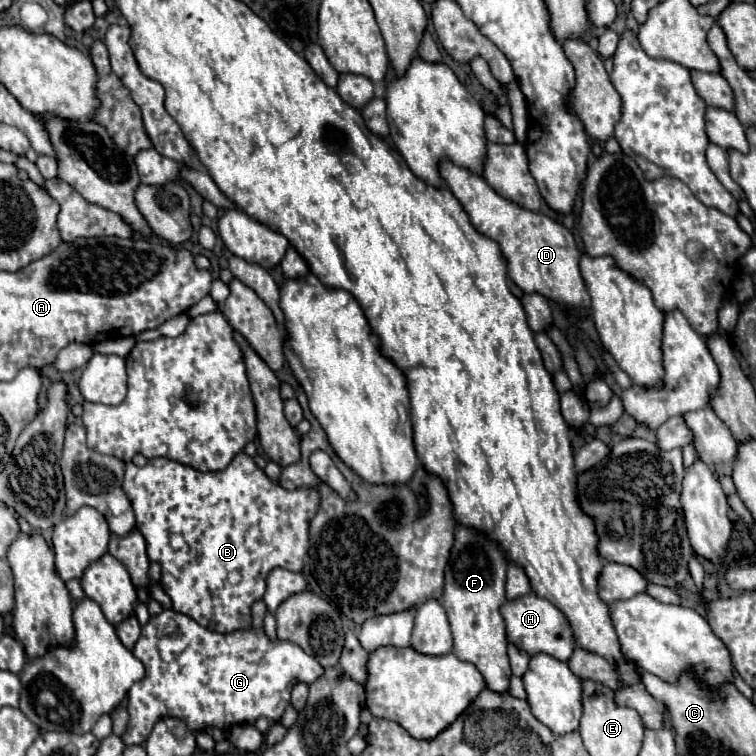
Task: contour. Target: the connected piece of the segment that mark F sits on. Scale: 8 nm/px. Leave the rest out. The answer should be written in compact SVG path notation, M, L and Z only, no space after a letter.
M458 527L454 547L450 553L450 563L446 569L444 595L440 599L446 609L448 623L454 639L454 655L462 661L474 663L482 673L484 683L494 693L510 691L510 661L506 653L506 629L500 615L500 607L504 605L504 585L506 585L506 559L504 553L486 539L476 529Z

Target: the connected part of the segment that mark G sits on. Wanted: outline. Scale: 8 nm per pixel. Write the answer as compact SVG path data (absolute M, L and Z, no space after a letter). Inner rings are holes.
M256 601L252 605L252 629L250 631L236 631L232 635L222 635L216 631L210 631L202 625L198 625L192 617L164 609L160 615L150 617L150 621L142 627L142 637L138 639L138 645L132 649L132 653L144 663L146 677L142 681L136 681L132 689L128 691L128 713L130 723L122 737L126 745L140 745L150 735L154 723L162 715L174 715L192 731L202 731L204 727L220 727L226 729L236 723L254 723L258 717L268 717L270 721L280 721L286 705L290 703L290 691L296 683L312 685L324 675L324 669L318 665L318 661L310 655L306 655L298 645L290 641L268 641L262 629L266 605L264 601ZM172 621L176 623L174 633L166 633L166 625Z

